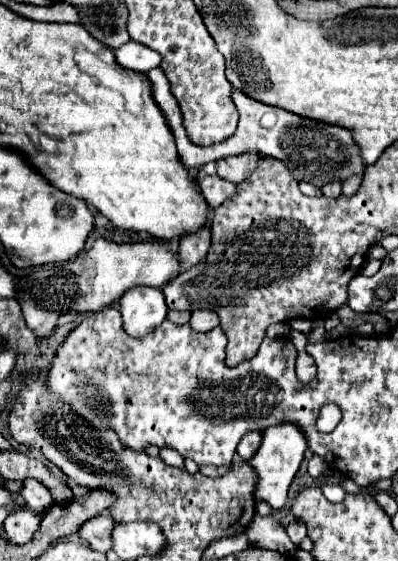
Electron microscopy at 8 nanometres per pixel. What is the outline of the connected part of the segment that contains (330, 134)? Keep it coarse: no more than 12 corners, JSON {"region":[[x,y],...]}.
{"region":[[155,68],[153,98],[187,168],[255,150],[319,188],[361,178],[353,130],[233,90],[239,124],[195,146]]}

